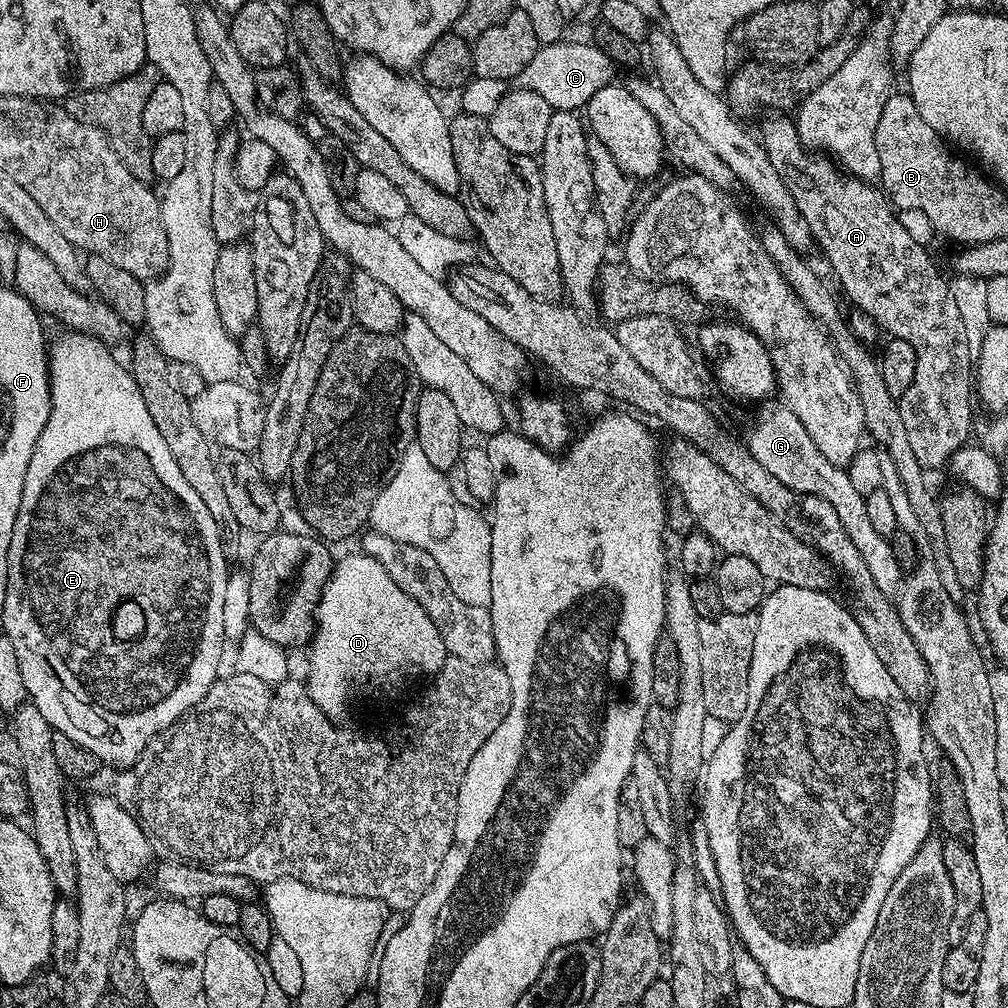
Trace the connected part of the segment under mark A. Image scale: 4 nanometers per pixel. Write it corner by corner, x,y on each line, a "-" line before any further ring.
772,114
758,128
758,139
774,170
778,170
780,177
787,182
813,241
824,247
824,256
833,274
840,279
840,288
848,295
849,302
858,311
876,320
877,326
885,328
889,337
902,338
914,346
914,355
918,358
914,382
910,382
910,390
906,390
898,401
902,423
906,426
910,450
914,450
914,458
918,458
920,465
926,470
940,468
943,464
945,467
954,453
969,443
972,400
974,404
974,354
966,342
966,330
962,330
962,318
958,318
958,306
954,306
949,281
936,273
936,264
928,257
929,249
910,238
899,215
890,207
887,195
873,183
845,174
823,155
810,154
809,149
800,142
795,123
787,115

